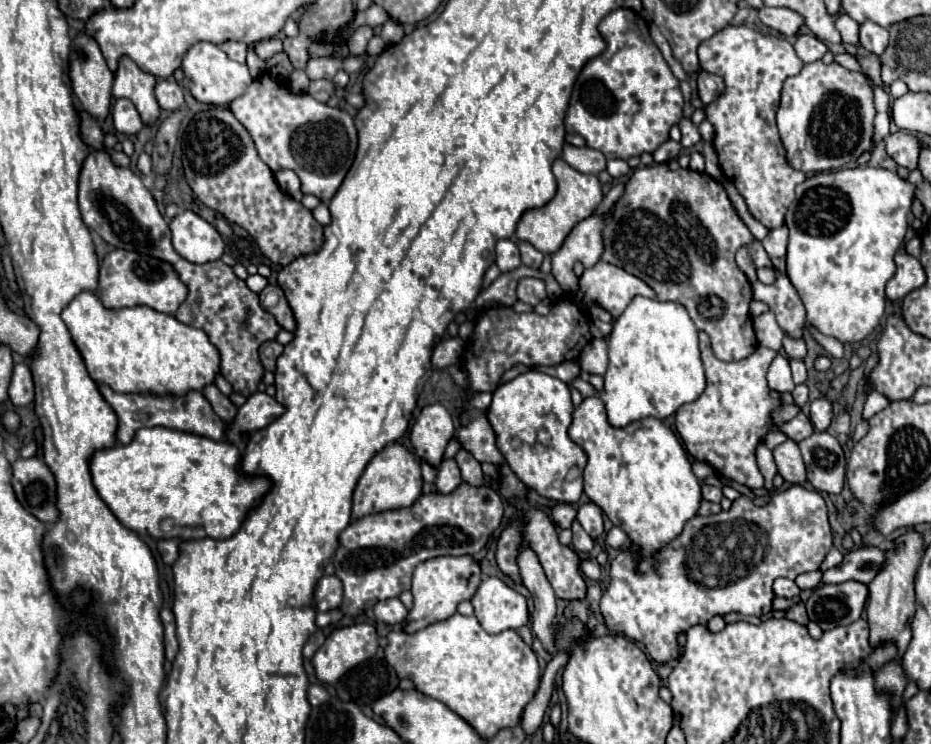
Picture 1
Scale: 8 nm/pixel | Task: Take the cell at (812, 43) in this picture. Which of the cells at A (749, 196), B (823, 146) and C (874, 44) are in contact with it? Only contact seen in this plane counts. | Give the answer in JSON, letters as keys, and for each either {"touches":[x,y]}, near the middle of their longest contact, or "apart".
{"A":{"touches":[797,54]},"B":{"touches":[813,61]},"C":"apart"}

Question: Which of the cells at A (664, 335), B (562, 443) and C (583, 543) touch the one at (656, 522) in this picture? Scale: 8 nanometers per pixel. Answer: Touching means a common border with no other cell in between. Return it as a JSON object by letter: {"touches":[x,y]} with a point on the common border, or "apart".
{"A":{"touches":[626,424]},"B":{"touches":[579,446]},"C":"apart"}

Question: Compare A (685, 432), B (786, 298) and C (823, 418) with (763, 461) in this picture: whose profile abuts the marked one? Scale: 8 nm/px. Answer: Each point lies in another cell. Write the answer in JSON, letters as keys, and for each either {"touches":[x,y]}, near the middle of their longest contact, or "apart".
{"A":{"touches":[757,464]},"B":"apart","C":"apart"}

